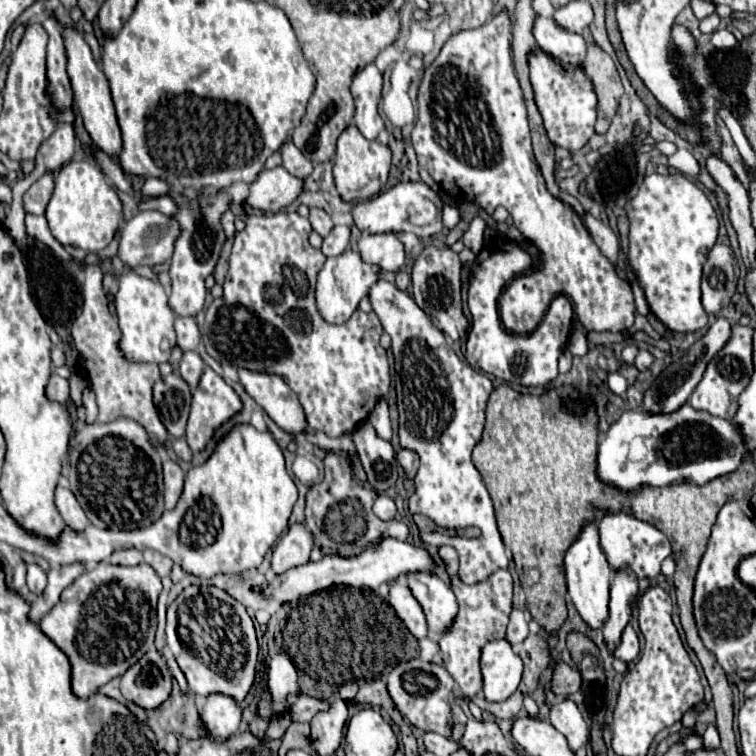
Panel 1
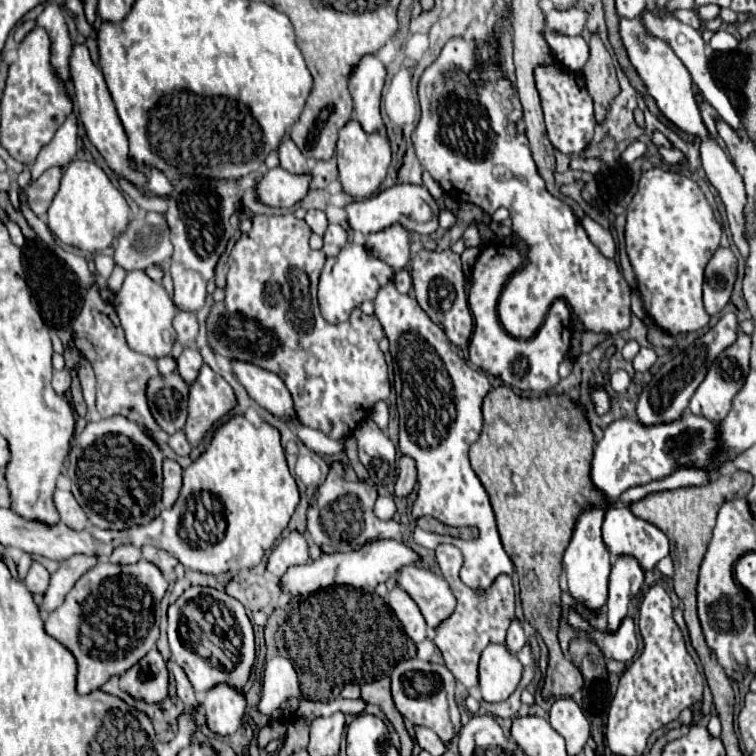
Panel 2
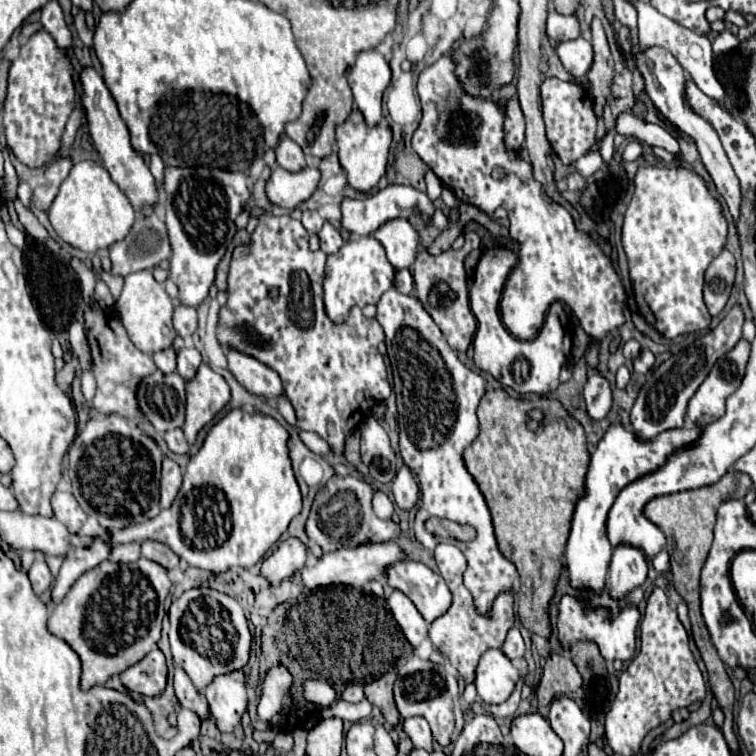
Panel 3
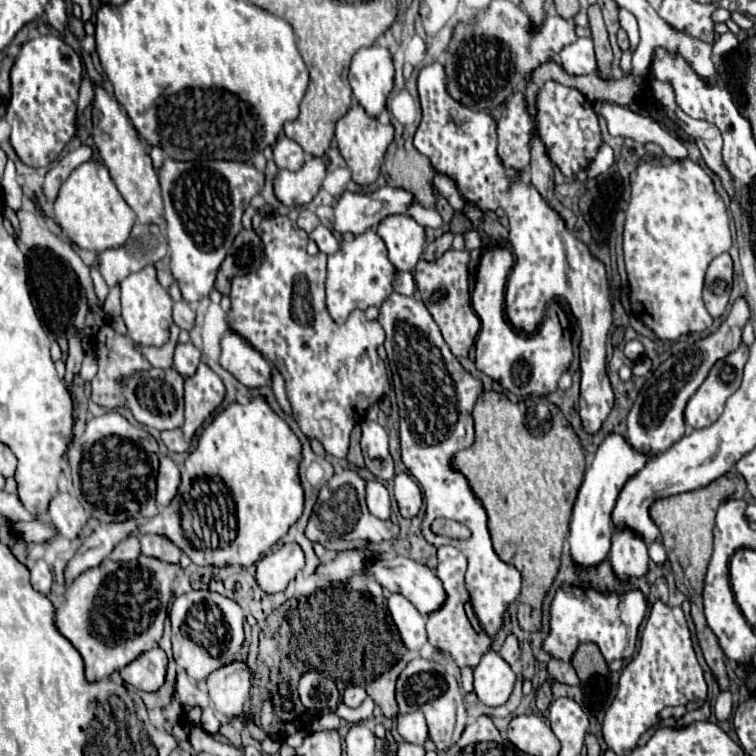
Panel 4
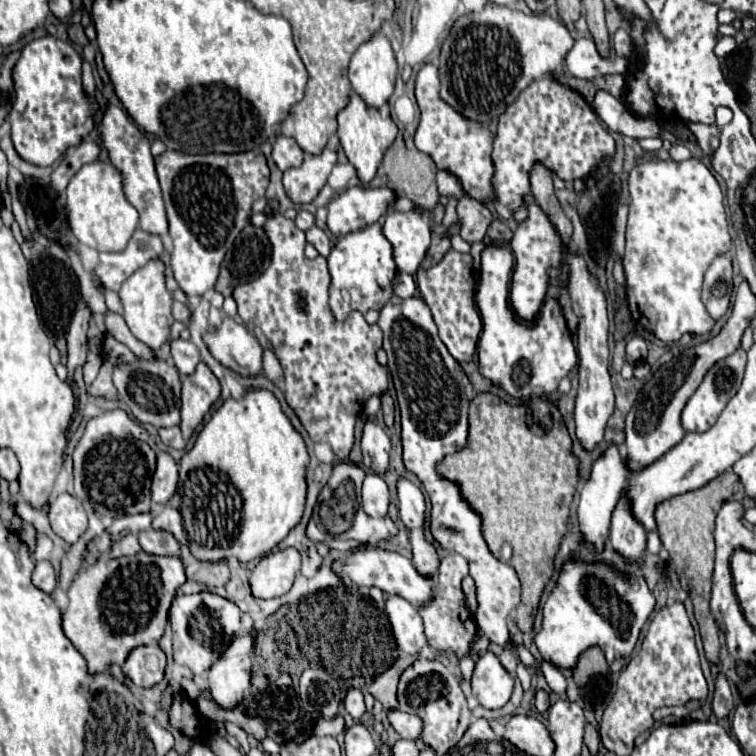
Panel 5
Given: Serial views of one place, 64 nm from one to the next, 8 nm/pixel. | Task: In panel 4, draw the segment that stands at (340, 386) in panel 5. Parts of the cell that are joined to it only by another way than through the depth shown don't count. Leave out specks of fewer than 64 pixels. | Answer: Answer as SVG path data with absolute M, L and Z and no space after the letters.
M264 216L258 236L264 244L264 260L258 270L232 278L228 328L242 336L284 376L286 394L300 430L306 436L318 438L328 454L346 458L352 428L372 404L378 404L390 391L387 368L376 352L376 346L384 342L384 330L378 320L366 320L362 310L354 310L344 324L336 324L330 318L324 302L326 254L310 256L306 252L308 234L288 216Z

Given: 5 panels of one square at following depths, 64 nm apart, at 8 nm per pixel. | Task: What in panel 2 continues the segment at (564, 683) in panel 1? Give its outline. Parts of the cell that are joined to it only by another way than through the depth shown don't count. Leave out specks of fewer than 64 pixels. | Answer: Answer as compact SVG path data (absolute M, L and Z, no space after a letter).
M508 386L494 388L482 404L484 428L478 442L470 448L470 464L484 484L494 514L498 522L498 532L504 544L504 550L510 554L518 578L520 578L520 598L524 608L524 618L542 634L544 642L550 648L548 662L548 698L572 696L582 688L580 670L568 662L558 646L558 626L560 626L560 574L562 574L562 552L572 538L572 528L576 526L576 516L592 504L600 504L600 492L592 488L590 466L594 452L594 434L586 410L574 402L568 394L550 394L540 400L520 398Z

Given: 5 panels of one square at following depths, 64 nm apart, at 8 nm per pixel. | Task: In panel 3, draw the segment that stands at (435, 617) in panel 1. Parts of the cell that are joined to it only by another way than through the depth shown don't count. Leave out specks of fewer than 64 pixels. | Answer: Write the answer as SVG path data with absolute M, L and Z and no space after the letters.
M400 560L392 564L386 572L386 580L416 604L428 624L448 612L452 604L452 594L444 578L420 562Z

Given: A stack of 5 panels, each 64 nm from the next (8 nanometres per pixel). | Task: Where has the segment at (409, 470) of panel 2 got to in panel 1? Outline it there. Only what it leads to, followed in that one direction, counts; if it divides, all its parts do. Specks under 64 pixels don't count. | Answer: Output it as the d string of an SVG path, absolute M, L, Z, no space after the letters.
M400 448L400 450L396 452L396 460L398 460L398 464L404 468L406 476L408 476L408 478L414 478L414 474L416 474L416 470L418 470L418 464L420 464L420 458L416 456L416 452L412 452L412 450L408 450L408 448Z

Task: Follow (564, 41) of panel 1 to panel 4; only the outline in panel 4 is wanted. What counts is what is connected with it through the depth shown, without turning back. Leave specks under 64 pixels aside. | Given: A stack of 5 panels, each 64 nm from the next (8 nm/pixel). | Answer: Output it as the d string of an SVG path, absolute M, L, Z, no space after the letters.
M578 38L576 42L568 44L568 48L562 48L558 56L568 74L582 76L582 74L596 74L598 70L590 38Z

